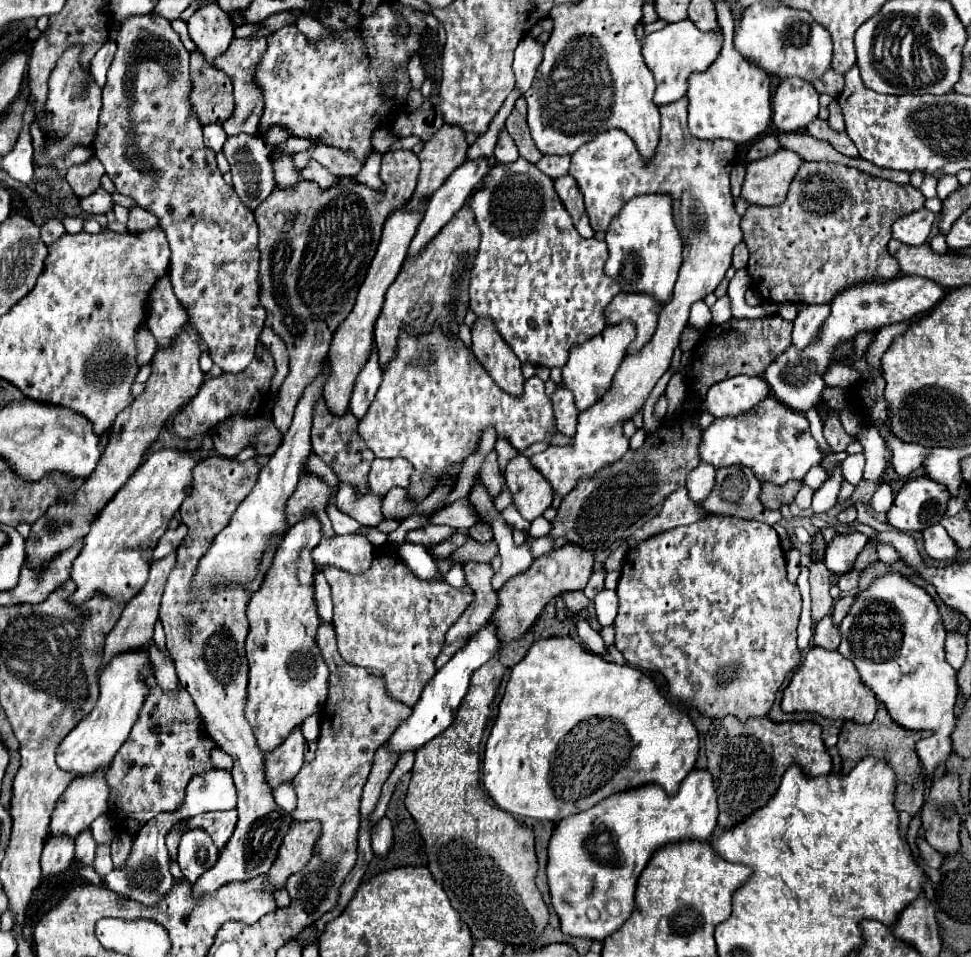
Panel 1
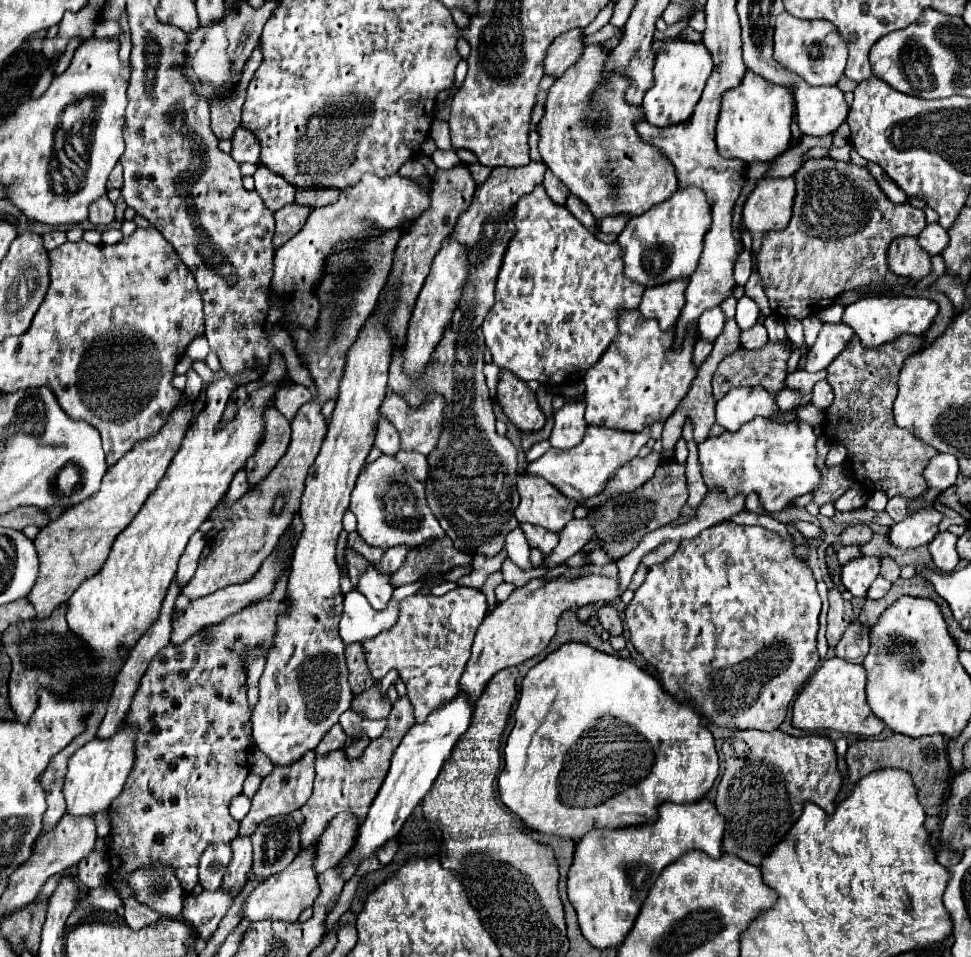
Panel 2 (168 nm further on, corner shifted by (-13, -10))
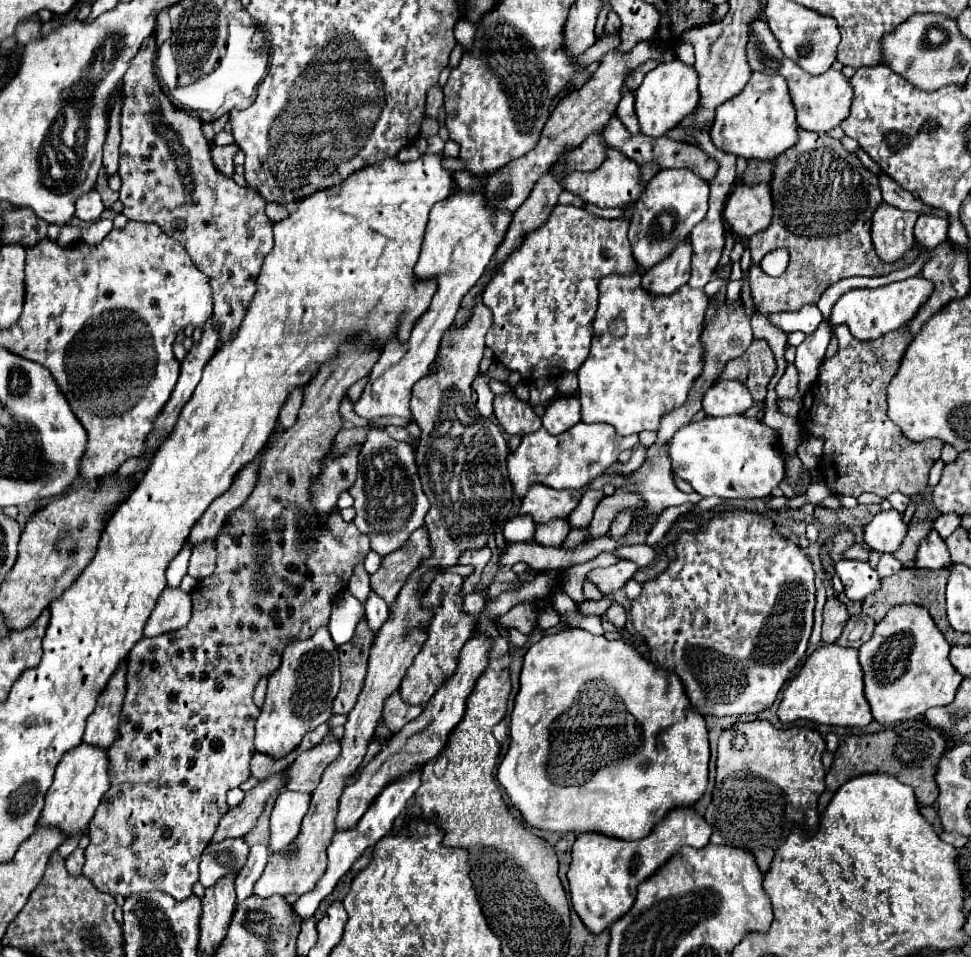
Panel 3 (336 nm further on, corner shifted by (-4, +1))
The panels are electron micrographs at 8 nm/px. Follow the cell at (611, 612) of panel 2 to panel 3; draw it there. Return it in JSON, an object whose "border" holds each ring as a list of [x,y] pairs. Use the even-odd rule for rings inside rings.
{"border":[[[616,602],[604,612],[604,616],[606,616],[608,622],[612,622],[616,628],[622,628],[622,626],[626,624],[626,610],[624,610],[620,604],[616,604]]]}

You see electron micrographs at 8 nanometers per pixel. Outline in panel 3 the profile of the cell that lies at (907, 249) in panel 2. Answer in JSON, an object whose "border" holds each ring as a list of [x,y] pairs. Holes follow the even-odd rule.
{"border":[[[882,202],[872,218],[872,242],[876,254],[884,262],[900,260],[908,250],[914,248],[916,240],[912,234],[918,212],[904,212]]]}

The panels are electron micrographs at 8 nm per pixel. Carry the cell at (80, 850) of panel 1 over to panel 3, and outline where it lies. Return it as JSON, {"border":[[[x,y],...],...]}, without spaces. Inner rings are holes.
{"border":[[[76,848],[76,850],[68,856],[68,860],[66,860],[66,868],[68,868],[70,874],[80,876],[80,874],[82,874],[82,868],[84,868],[84,850]]]}

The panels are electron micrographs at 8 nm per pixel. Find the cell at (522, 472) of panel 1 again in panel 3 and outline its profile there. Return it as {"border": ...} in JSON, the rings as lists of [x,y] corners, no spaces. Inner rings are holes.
{"border":[[[532,484],[520,504],[520,514],[530,514],[534,522],[550,522],[554,518],[568,518],[582,498],[580,490],[552,490],[544,484]]]}

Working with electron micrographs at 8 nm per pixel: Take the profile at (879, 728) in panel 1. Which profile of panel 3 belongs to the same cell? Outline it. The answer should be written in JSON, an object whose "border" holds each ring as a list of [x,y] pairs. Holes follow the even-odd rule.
{"border":[[[906,720],[896,724],[894,728],[886,728],[876,734],[860,734],[860,736],[850,734],[838,746],[834,754],[834,764],[826,774],[826,790],[820,798],[820,810],[826,808],[830,798],[844,782],[848,782],[854,776],[870,772],[884,772],[896,776],[900,782],[914,788],[920,806],[932,806],[938,798],[938,786],[934,776],[944,752],[946,752],[944,736],[936,728],[928,726],[928,722],[924,720]]]}

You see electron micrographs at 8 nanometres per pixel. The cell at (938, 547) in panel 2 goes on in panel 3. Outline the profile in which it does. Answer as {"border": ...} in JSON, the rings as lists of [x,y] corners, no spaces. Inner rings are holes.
{"border":[[[932,528],[928,536],[920,542],[920,550],[916,556],[916,566],[918,568],[948,568],[952,564],[948,546],[940,538],[940,534]]]}

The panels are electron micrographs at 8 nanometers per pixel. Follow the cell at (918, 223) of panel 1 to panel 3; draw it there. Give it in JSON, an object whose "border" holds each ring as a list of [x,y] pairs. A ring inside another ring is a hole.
{"border":[[[920,216],[914,226],[914,236],[922,248],[932,250],[934,246],[938,246],[940,242],[946,240],[948,222],[944,218],[936,218],[936,216]]]}

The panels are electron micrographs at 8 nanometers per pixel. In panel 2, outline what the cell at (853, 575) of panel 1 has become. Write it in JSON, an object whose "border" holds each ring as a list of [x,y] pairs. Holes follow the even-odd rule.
{"border":[[[877,577],[875,583],[871,585],[869,593],[867,593],[867,599],[881,599],[881,597],[885,597],[885,593],[887,593],[891,587],[893,587],[891,581],[887,581],[887,579],[883,579],[883,577]]]}

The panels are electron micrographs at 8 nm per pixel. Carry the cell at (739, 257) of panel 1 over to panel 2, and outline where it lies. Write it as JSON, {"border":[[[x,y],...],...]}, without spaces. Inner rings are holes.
{"border":[[[761,179],[743,207],[743,225],[751,231],[752,252],[756,256],[761,248],[761,237],[769,231],[779,231],[789,225],[791,207],[795,199],[795,181],[787,179]]]}

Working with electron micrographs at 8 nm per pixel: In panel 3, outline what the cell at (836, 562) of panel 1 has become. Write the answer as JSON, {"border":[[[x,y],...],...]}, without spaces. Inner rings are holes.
{"border":[[[840,560],[836,562],[836,574],[844,582],[844,592],[850,600],[864,600],[880,586],[880,578],[868,562]]]}

